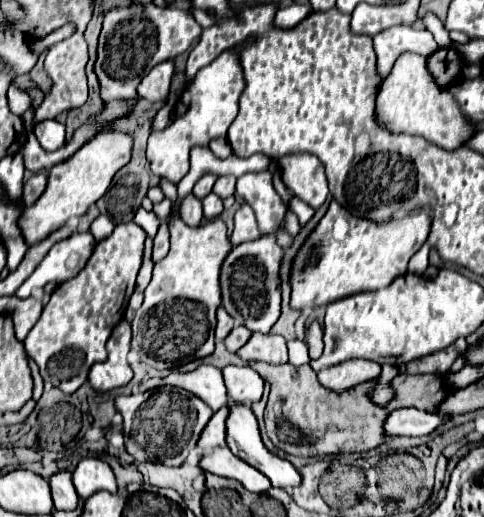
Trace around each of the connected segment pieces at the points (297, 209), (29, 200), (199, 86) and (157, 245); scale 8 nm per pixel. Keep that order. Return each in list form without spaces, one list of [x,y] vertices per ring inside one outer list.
[[[291,194],[291,202],[289,202],[289,206],[291,206],[291,210],[297,214],[301,226],[305,226],[307,220],[313,216],[313,208],[311,208],[309,204],[305,204],[303,200],[299,200],[299,196],[295,196],[295,194]]]
[[[35,174],[35,176],[31,176],[25,184],[23,184],[23,202],[27,204],[27,206],[31,206],[41,194],[43,194],[43,190],[45,190],[45,184],[47,184],[47,176],[45,174]]]
[[[247,40],[237,44],[235,48],[225,50],[211,64],[203,66],[197,72],[195,82],[191,82],[187,90],[181,94],[175,106],[173,122],[165,130],[153,132],[149,136],[147,160],[155,176],[165,176],[173,184],[177,184],[189,172],[189,164],[191,164],[189,154],[193,146],[207,146],[213,138],[227,136],[227,130],[239,110],[239,96],[243,94],[243,88],[245,88],[243,70],[237,58],[245,46],[247,46]]]
[[[163,222],[159,226],[157,236],[153,238],[153,260],[157,262],[157,260],[165,258],[167,252],[169,252],[169,230],[167,230],[167,224]]]

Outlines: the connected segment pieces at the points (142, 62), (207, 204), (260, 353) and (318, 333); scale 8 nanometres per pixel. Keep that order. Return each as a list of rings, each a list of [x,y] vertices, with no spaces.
[[[139,4],[127,8],[113,8],[105,14],[103,30],[99,36],[99,54],[95,62],[95,74],[101,82],[101,98],[107,102],[99,114],[99,122],[125,116],[133,102],[111,102],[111,100],[133,100],[137,96],[137,84],[141,78],[159,62],[173,60],[183,54],[193,42],[199,40],[203,28],[185,10],[157,8],[155,4]]]
[[[209,194],[207,198],[203,198],[203,214],[207,220],[217,218],[223,212],[223,200],[217,194]]]
[[[251,334],[251,340],[243,348],[239,348],[239,356],[245,362],[261,360],[267,364],[285,364],[287,362],[287,346],[285,338],[277,334]]]
[[[313,322],[307,330],[307,344],[311,358],[319,358],[323,352],[323,330],[319,328],[317,322]]]

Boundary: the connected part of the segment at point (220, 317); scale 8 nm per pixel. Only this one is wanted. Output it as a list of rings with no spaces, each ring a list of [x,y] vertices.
[[[219,306],[219,310],[217,310],[217,330],[215,330],[217,340],[223,340],[223,338],[231,332],[231,328],[233,328],[233,320],[231,320],[231,316],[227,316],[225,308]]]

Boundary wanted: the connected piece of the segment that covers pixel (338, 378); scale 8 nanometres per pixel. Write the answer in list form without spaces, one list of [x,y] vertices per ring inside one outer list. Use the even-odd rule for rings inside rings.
[[[363,358],[345,360],[343,364],[335,364],[335,368],[321,368],[317,372],[319,382],[335,392],[343,392],[365,380],[373,380],[379,374],[381,374],[381,366]]]

